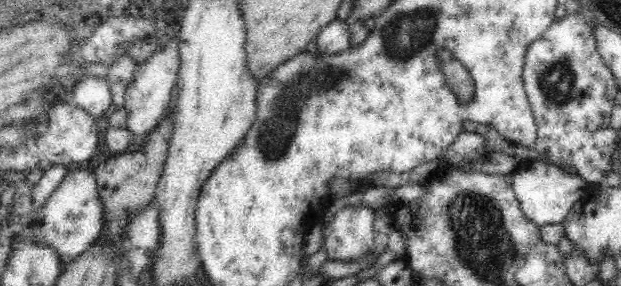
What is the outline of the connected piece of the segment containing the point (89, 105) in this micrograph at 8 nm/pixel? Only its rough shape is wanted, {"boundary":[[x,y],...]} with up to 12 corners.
{"boundary":[[86,76],[72,94],[53,98],[74,103],[98,120],[111,104],[106,78]]}

